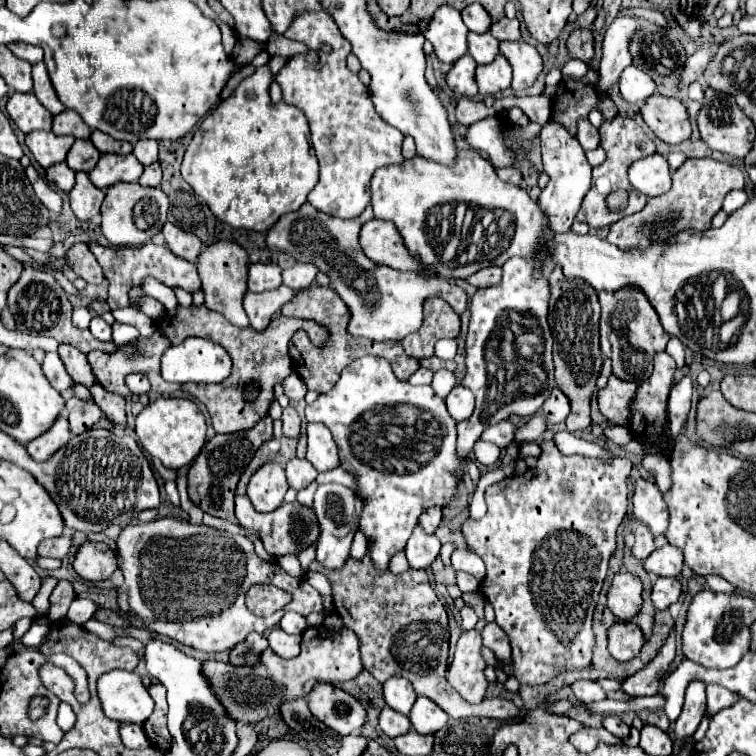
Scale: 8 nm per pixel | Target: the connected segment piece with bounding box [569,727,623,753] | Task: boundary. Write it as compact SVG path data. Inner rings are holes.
M584 727L571 735L571 743L580 752L590 753L602 741L607 744L622 744L622 740L610 734L605 728Z

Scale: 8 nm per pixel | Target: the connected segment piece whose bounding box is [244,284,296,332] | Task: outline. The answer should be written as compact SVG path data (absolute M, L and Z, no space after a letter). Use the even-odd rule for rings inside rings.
M284 284L272 292L258 292L258 294L246 292L244 294L244 310L252 322L252 328L256 332L264 332L270 326L276 312L282 308L282 304L288 302L294 294L296 292Z

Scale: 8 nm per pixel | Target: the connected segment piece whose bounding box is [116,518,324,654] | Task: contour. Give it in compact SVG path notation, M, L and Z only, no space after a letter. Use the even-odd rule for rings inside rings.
M156 518L148 524L126 526L116 544L118 556L122 558L120 570L124 574L124 584L118 588L120 610L140 616L148 630L208 654L230 650L250 632L264 634L280 622L282 614L262 618L246 606L248 588L268 584L272 576L274 586L294 596L290 610L308 616L324 608L320 592L312 588L306 578L290 576L276 560L262 560L252 540L244 536L232 536L180 518Z

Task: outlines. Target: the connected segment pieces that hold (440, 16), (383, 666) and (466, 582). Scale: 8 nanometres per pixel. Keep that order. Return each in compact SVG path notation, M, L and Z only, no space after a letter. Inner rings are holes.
M440 6L436 10L424 36L426 40L432 42L436 56L446 64L454 64L468 52L466 50L468 28L464 26L460 12L452 6Z
M364 554L362 560L348 558L340 570L326 570L316 560L310 564L312 572L322 572L332 580L334 606L346 628L354 630L362 642L360 654L364 668L384 684L392 676L406 678L418 696L436 702L448 716L460 720L468 716L486 716L510 722L522 716L522 710L506 698L486 698L474 706L460 698L446 680L448 668L448 614L430 586L426 570L408 568L394 576L390 570L376 570L372 558ZM382 590L382 592L374 592Z
M463 571L457 572L456 584L462 593L474 591L479 587L477 579L473 575Z

